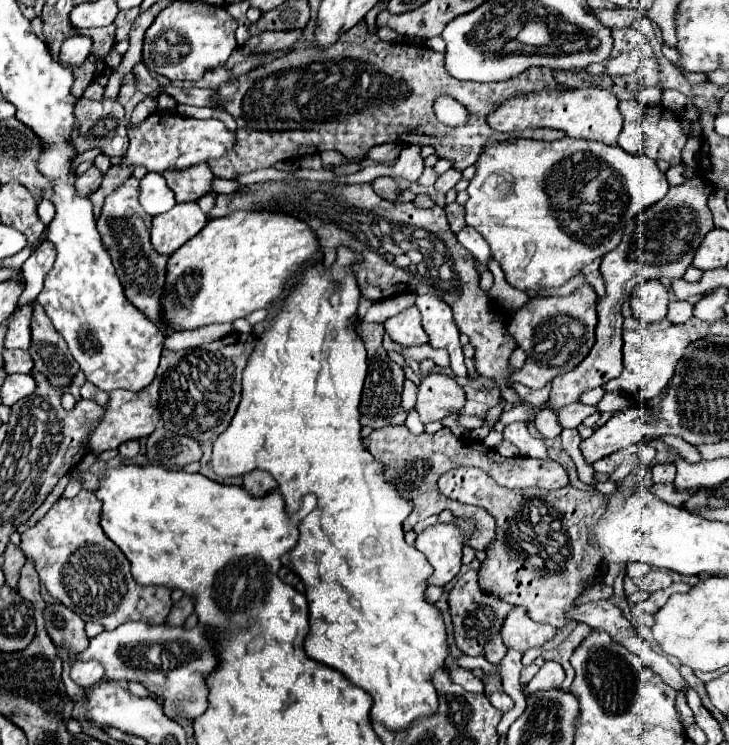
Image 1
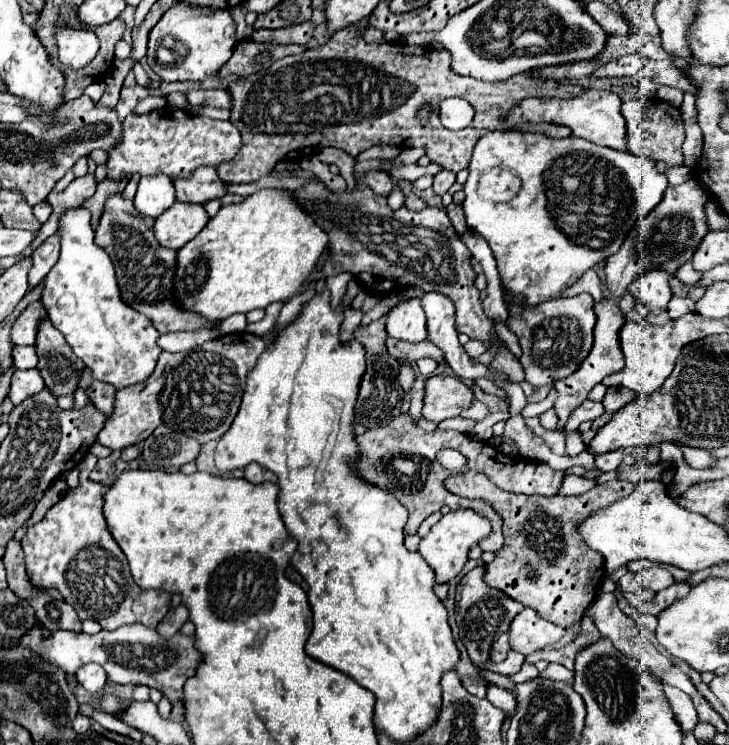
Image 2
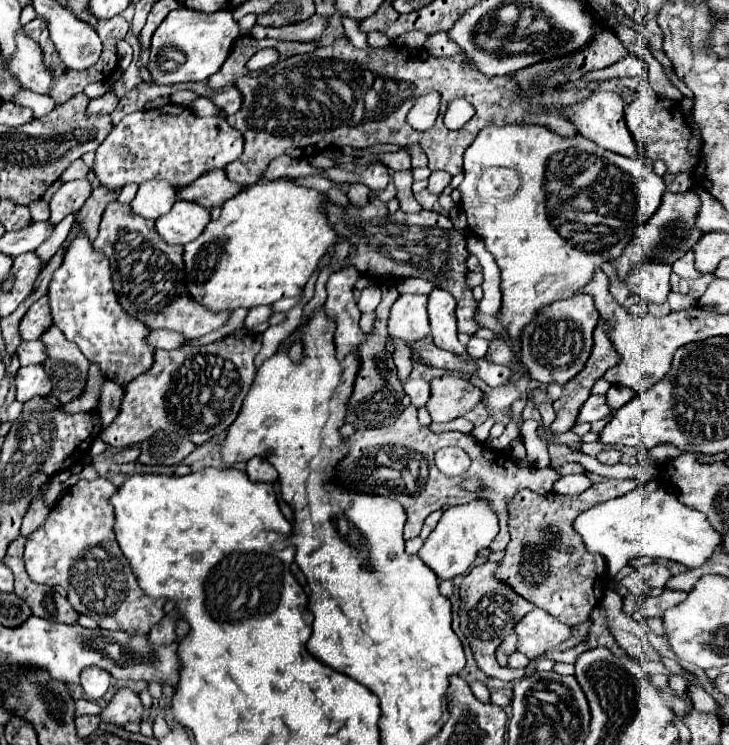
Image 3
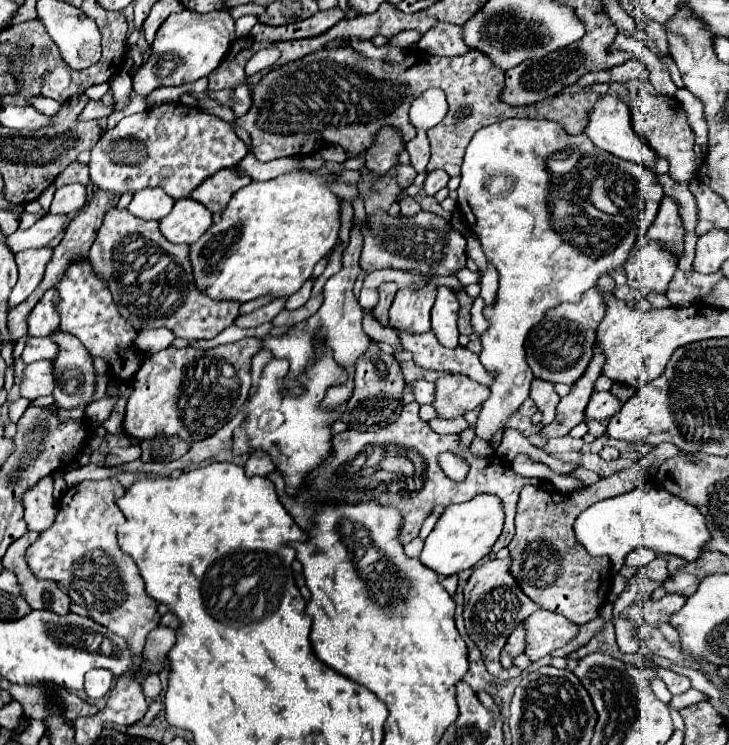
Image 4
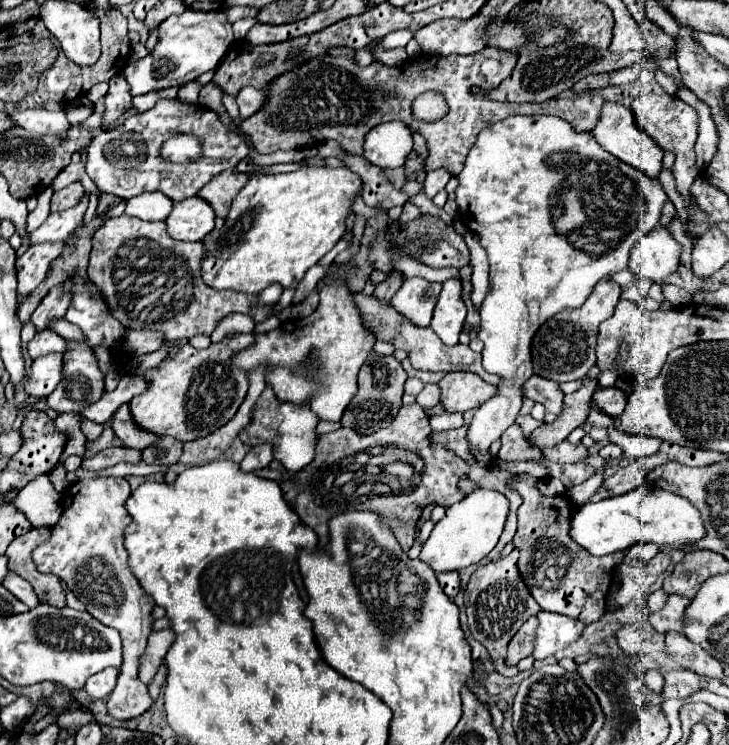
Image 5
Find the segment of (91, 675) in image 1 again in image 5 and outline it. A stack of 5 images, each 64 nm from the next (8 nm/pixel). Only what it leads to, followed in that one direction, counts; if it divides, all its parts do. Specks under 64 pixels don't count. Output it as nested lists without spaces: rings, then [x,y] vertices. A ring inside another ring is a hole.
[[[104,668],[102,672],[96,672],[96,674],[92,674],[86,680],[84,690],[94,700],[106,698],[114,690],[114,686],[116,686],[116,678],[118,678],[118,670],[116,668]]]

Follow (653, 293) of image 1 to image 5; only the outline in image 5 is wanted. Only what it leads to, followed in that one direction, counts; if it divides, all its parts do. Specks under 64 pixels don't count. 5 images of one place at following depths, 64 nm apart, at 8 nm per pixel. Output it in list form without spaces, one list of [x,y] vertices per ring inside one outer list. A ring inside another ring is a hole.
[[[656,228],[642,236],[630,252],[628,270],[644,282],[664,284],[680,264],[680,244],[666,228]]]

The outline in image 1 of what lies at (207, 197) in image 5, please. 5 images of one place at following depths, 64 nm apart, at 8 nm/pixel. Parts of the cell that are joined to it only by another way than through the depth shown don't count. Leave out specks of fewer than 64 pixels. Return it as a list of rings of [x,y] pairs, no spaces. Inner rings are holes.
[[[206,164],[190,166],[184,170],[164,170],[168,188],[176,194],[176,202],[196,202],[200,196],[210,192],[214,174]]]

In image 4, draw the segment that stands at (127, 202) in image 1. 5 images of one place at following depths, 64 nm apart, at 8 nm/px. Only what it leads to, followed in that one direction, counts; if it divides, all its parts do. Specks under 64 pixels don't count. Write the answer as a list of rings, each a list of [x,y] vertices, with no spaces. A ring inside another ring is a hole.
[[[110,208],[88,256],[96,272],[108,280],[120,314],[138,330],[168,328],[180,338],[200,340],[218,336],[238,316],[238,302],[212,302],[192,286],[188,246],[168,242],[160,234],[158,222],[146,222],[128,210]]]

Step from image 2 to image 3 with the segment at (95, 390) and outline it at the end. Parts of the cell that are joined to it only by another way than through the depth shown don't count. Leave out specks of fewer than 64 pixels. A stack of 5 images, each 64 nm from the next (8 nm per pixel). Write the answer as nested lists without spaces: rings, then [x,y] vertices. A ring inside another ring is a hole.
[[[104,382],[100,386],[100,400],[98,400],[98,414],[102,418],[102,426],[108,426],[112,418],[116,418],[116,412],[120,410],[120,398],[122,388],[116,386],[116,382]]]

